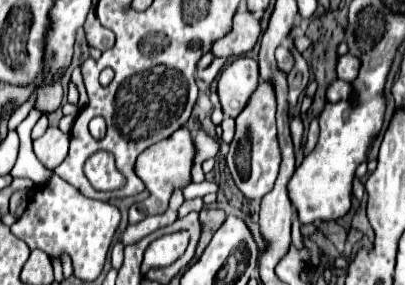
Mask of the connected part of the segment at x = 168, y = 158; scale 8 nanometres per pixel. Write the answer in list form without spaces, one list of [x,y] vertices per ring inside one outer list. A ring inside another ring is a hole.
[[[182,127],[176,133],[172,133],[168,139],[162,139],[162,141],[150,145],[150,149],[142,151],[138,155],[138,161],[134,163],[134,173],[142,179],[144,187],[150,191],[150,195],[156,199],[164,199],[166,207],[168,207],[172,191],[178,187],[186,187],[190,183],[192,159],[194,159],[194,143],[190,139],[190,131]]]

